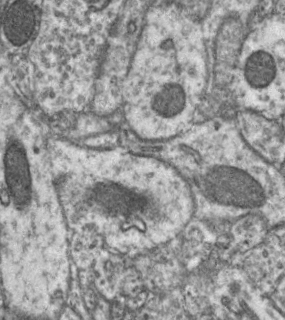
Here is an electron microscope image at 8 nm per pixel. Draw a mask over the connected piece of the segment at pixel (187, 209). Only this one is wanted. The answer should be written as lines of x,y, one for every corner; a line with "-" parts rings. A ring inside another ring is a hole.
49,134
48,159
69,230
93,227
104,239
105,247
123,257
148,254
176,236
194,216
194,200
186,180
171,165
151,156
133,154
122,147
90,148
80,141

